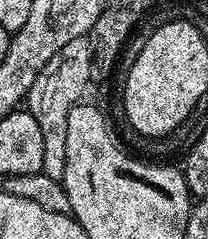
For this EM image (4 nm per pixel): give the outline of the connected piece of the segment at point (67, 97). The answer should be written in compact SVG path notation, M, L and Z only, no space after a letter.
M87 37L65 43L65 47L41 67L37 79L33 79L33 87L27 92L25 109L37 119L37 127L41 127L41 139L45 142L43 173L49 175L49 179L62 181L65 175L65 131L69 131L69 111L84 100L83 92L87 84L92 84L91 54L91 42Z

